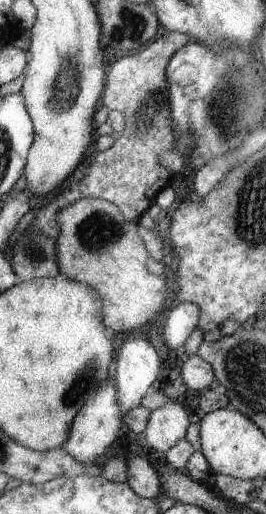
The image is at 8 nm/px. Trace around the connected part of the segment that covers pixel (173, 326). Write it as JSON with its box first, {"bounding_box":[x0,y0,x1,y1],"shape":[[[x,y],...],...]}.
{"bounding_box":[162,303,200,353],"shape":[[[178,303],[166,313],[162,335],[168,345],[168,353],[184,345],[188,335],[198,327],[198,319],[200,307],[196,303]]]}

